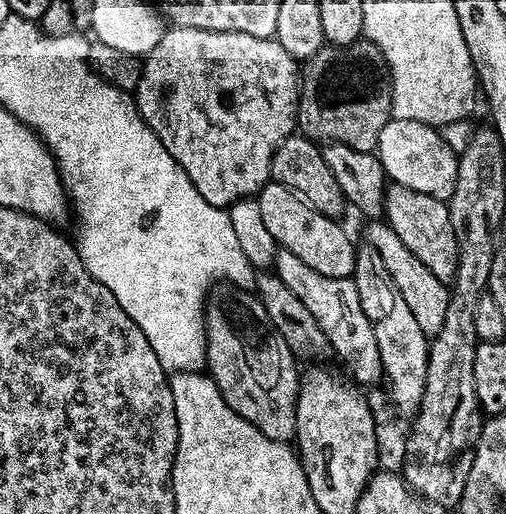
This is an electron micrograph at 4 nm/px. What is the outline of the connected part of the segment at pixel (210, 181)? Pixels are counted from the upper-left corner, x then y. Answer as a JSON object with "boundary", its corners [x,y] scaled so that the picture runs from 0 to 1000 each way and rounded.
{"boundary":[[[336,53],[322,62],[314,80],[300,91],[296,103],[287,105],[281,123],[281,152],[269,175],[273,214],[281,230],[300,247],[300,255],[324,278],[332,302],[356,317],[356,325],[379,348],[387,372],[411,387],[411,395],[433,403],[453,403],[470,391],[508,385],[510,374],[534,352],[534,327],[538,325],[538,302],[553,278],[561,278],[565,267],[583,257],[589,233],[589,175],[593,171],[593,126],[583,119],[553,84],[530,72],[506,68],[482,68],[480,64],[437,64],[435,60],[403,60],[379,53]]]}

